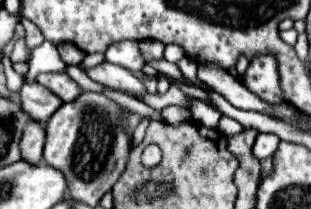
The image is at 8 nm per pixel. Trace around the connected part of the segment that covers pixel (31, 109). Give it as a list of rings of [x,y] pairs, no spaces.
[[[24,82],[20,90],[20,100],[22,108],[32,116],[32,120],[40,122],[46,122],[62,106],[62,100],[38,82]]]

